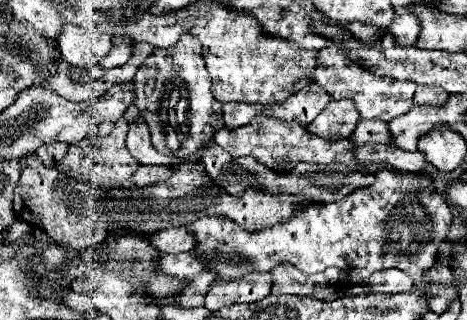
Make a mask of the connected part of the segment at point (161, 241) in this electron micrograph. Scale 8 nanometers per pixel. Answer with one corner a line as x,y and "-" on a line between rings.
179,227
179,229
167,229
155,235
149,235
151,245
159,249
159,253
183,253
183,251
193,251
195,249
195,235
193,229
189,227

